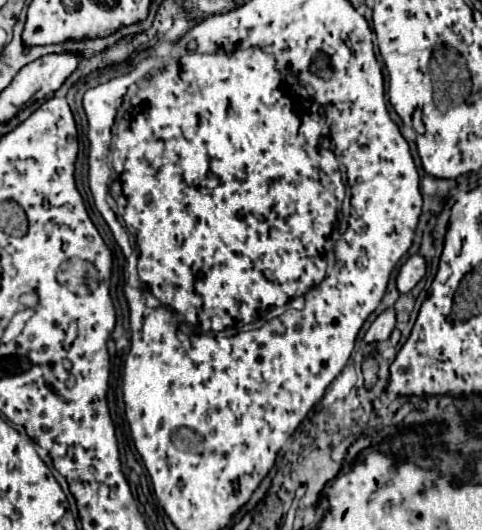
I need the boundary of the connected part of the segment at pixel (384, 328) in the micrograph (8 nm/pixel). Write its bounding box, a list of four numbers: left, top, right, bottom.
[364,309,396,343]

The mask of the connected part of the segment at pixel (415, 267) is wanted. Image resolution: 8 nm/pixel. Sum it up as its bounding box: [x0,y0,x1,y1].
[396,255,426,293]

